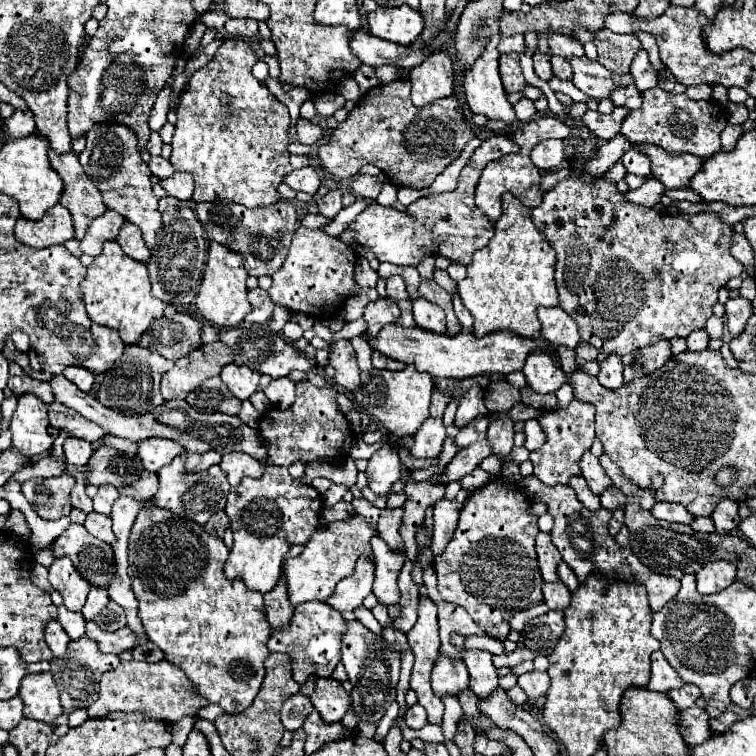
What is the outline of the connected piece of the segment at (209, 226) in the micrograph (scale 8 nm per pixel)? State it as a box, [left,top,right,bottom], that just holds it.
[195,202,299,276]

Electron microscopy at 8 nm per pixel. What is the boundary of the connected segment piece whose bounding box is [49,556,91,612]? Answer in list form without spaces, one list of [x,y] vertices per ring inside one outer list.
[[[67,556],[55,558],[55,562],[49,566],[49,582],[63,596],[63,604],[69,610],[79,612],[83,608],[91,586],[79,576]]]

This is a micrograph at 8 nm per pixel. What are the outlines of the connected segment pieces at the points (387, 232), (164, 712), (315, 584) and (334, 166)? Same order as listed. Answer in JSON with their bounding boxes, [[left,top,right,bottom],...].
[[349,134,519,266],[87,660,207,724],[283,516,375,606],[317,80,475,188]]

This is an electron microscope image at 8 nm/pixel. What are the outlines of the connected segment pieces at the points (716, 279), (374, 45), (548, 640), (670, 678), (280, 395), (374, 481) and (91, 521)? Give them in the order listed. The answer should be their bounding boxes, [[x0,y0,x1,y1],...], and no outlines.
[[533,178,743,356],[349,30,425,68],[493,610,565,668],[647,652,683,692],[263,378,295,408],[365,446,401,496],[83,512,115,544]]

